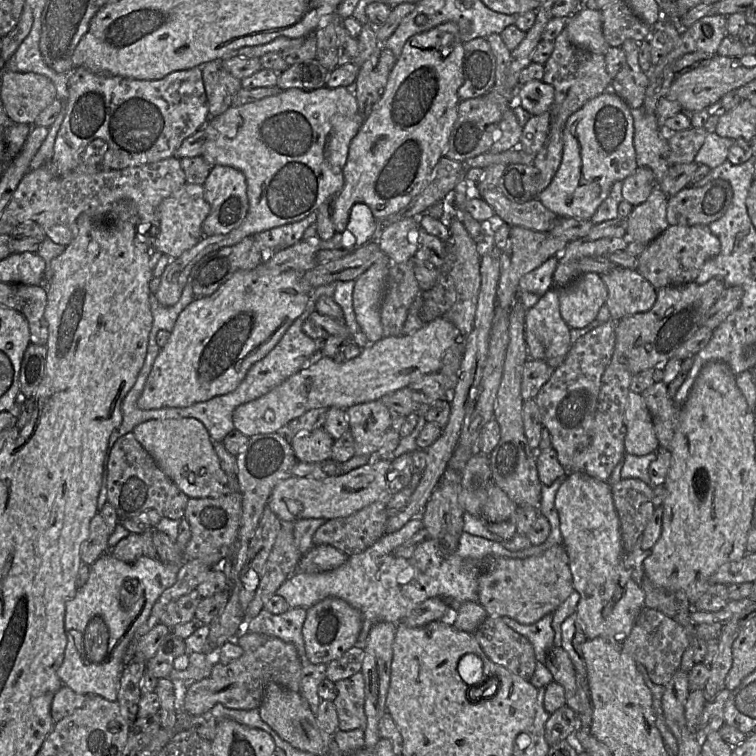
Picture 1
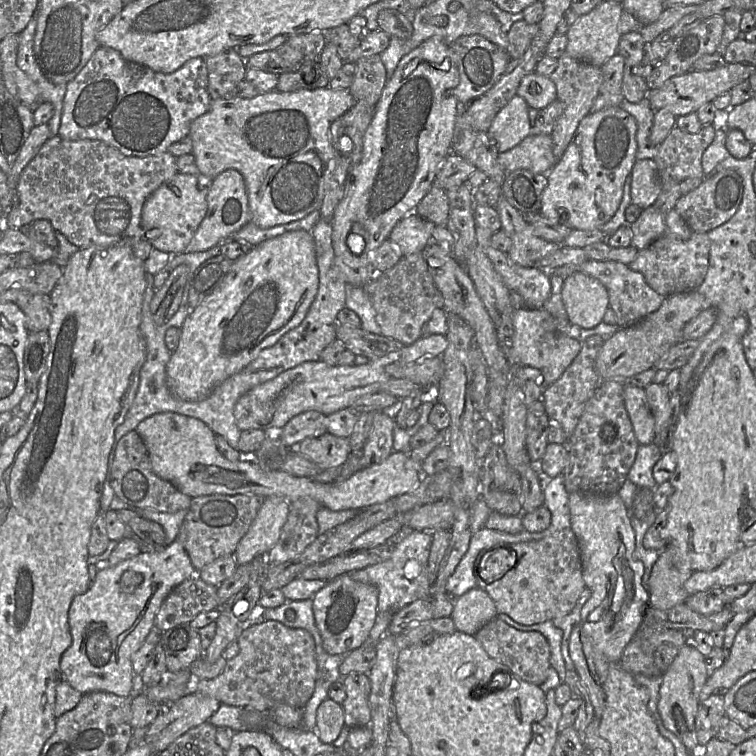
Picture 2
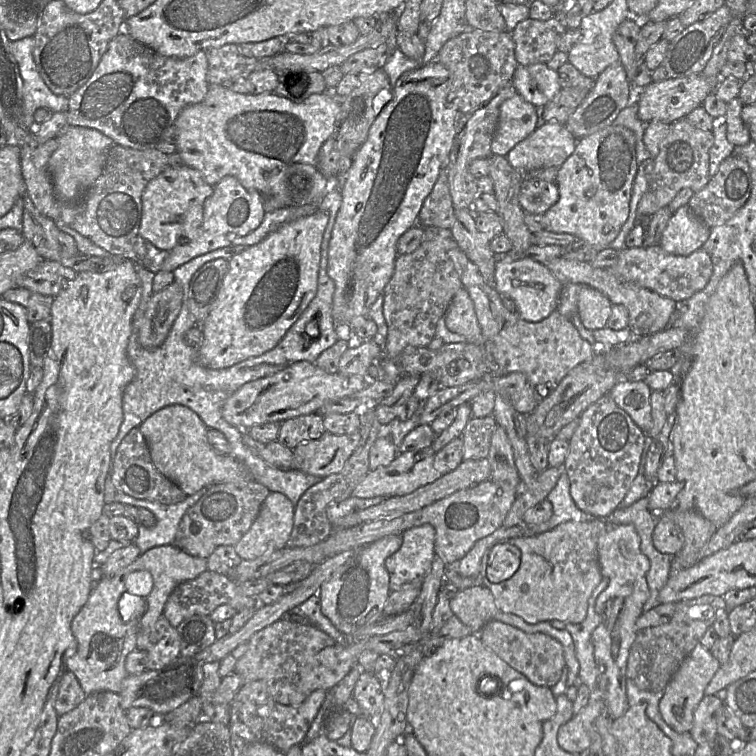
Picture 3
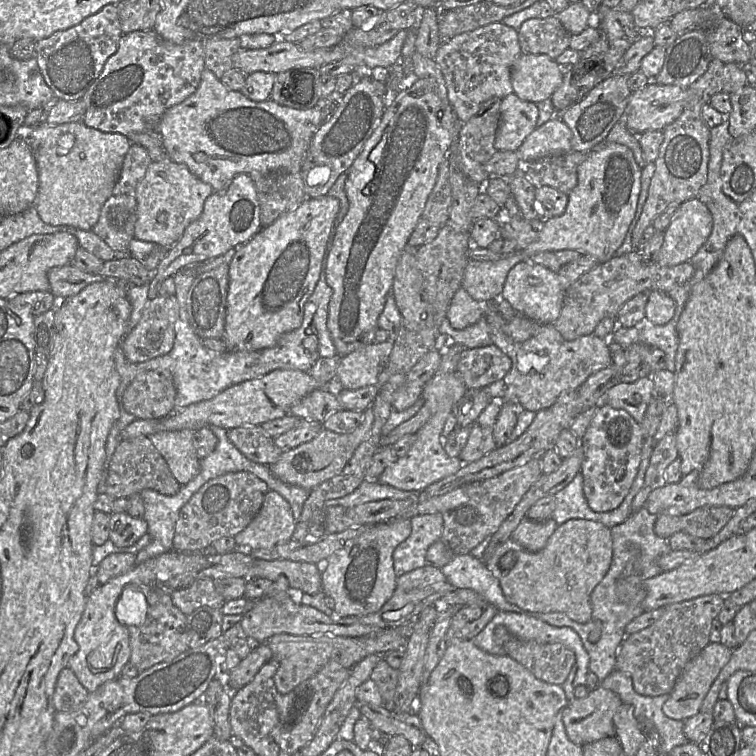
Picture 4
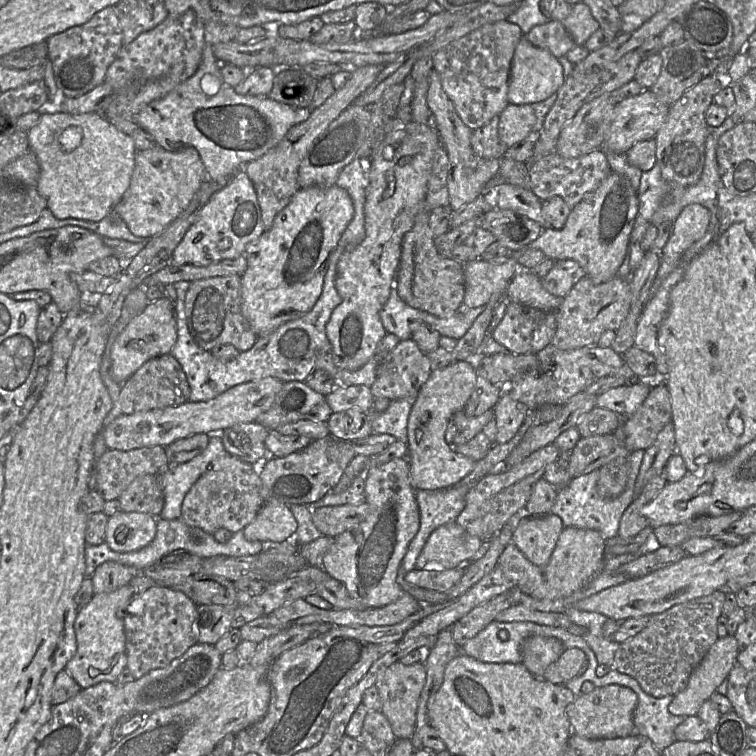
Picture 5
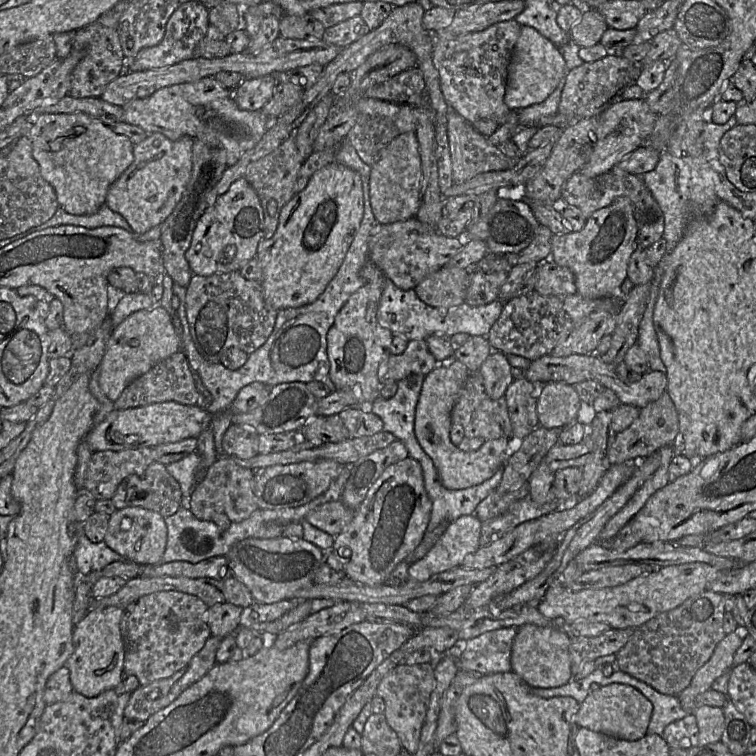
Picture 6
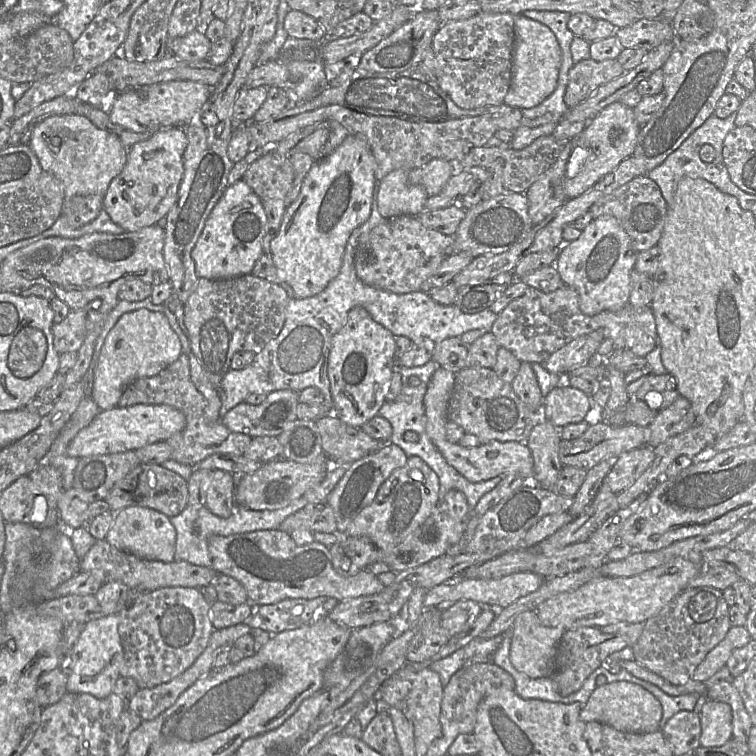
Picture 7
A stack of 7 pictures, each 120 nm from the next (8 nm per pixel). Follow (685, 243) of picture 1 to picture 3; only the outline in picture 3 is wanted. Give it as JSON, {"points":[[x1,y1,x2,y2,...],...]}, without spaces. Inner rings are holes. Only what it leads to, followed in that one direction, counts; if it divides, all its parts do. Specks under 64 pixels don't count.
{"points":[[657,244,620,250,618,262,609,267,621,279,669,297,678,304,703,289,712,274,712,261,708,253,700,248,690,255,681,256,667,253]]}

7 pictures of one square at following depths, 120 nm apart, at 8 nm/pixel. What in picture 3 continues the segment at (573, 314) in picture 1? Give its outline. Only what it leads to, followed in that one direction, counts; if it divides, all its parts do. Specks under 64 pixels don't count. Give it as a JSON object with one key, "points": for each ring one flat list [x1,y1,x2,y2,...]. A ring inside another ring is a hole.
{"points":[[581,285,577,297,577,314,585,328,597,330,607,327,612,303,601,291]]}

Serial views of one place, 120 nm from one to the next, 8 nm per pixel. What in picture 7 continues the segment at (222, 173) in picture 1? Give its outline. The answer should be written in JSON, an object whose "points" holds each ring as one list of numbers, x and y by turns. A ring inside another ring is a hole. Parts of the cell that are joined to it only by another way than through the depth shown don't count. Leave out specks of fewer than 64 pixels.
{"points":[[243,180,228,186,205,222,191,257,195,262,195,272,198,278,210,280,235,278,250,274,256,261,263,254,262,239,266,234,267,216,260,198]]}

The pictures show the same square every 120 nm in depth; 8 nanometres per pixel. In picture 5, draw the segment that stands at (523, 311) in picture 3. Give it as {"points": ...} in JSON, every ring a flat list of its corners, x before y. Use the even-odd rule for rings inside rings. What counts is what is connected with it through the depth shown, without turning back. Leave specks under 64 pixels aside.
{"points":[[521,269,509,282,506,293,511,302,543,311,556,311,563,299,550,294,541,283,541,278,529,269]]}

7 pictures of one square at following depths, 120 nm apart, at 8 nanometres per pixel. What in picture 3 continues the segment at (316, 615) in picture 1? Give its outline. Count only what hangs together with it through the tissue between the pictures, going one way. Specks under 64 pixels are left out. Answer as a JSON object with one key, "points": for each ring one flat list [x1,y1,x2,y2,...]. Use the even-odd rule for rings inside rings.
{"points":[[388,535,359,548,319,588,321,611,346,636,382,618,390,594,390,576,385,560,402,545,402,535]]}

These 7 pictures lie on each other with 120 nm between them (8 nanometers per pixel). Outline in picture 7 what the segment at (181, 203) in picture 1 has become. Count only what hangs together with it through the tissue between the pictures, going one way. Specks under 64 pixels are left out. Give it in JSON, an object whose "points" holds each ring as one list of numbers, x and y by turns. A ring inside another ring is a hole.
{"points":[[185,127,156,131,149,139,128,149,122,171,112,179,103,196,103,209,125,232,135,232,156,224,177,200,184,175,183,155,188,145]]}

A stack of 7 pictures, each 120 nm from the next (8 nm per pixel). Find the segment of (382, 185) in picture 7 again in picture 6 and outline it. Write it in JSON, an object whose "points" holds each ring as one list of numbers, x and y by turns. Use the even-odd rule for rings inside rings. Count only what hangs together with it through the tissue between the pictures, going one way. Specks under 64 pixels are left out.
{"points":[[415,132,400,134,381,150,377,161,371,166,369,197,371,209,377,222,381,225,386,225,415,217,421,203,421,180,421,158,419,154,419,143]]}

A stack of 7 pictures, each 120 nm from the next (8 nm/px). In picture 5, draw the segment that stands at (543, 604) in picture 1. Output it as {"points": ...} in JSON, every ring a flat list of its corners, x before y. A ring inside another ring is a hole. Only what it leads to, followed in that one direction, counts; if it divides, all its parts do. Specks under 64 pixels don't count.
{"points":[[565,527,544,568,532,564,514,543,507,545,497,565,524,594,538,600,553,600,570,596,584,588,604,568,605,549,606,541,598,531]]}

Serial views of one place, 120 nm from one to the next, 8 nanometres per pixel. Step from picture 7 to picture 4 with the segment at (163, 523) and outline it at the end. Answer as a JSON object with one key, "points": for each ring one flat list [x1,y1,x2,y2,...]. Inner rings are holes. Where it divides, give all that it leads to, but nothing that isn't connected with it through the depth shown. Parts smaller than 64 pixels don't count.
{"points":[[127,512,110,515,109,540,117,547,132,546,147,530,148,524,143,518,134,518]]}

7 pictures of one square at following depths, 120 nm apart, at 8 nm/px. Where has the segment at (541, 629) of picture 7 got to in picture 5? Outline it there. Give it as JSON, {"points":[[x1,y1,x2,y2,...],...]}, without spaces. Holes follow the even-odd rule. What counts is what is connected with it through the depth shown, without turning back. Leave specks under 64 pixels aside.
{"points":[[530,636,522,644,522,664,536,678,542,678,546,669,567,648,557,638,545,636]]}

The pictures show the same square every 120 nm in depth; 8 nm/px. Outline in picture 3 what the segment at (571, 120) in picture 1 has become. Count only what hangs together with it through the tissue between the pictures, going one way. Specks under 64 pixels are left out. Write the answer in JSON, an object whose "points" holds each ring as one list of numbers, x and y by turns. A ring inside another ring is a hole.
{"points":[[610,125,577,140,573,153,558,168,558,201,544,213,544,230,569,233,597,250,610,247,630,211,633,182,638,171,634,133]]}

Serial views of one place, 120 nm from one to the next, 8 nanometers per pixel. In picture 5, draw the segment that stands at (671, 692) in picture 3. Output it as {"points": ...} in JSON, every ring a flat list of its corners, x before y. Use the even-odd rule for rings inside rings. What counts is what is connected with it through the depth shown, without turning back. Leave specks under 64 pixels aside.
{"points":[[735,636,719,638,694,669,687,686,675,695,668,707,669,712,676,716,697,716,702,705,728,678,737,664,738,654,739,647]]}

